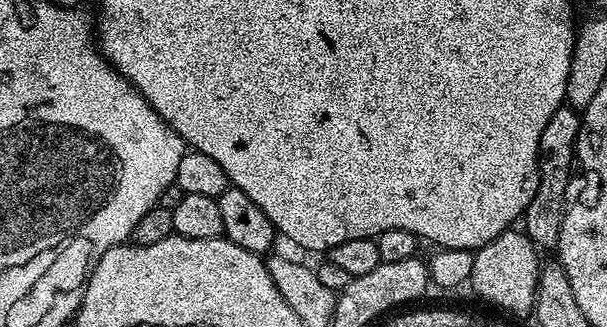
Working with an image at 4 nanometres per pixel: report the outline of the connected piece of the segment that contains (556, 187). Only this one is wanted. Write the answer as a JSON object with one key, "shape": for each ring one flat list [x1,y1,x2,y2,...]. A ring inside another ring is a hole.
{"shape":[[564,104,553,116,549,116,549,124,545,124,545,132,541,132,539,141,539,183,537,192,533,192,533,200,529,200,527,211,521,219,522,229,527,239,536,248,543,246,558,247,561,236,561,220,563,219,563,205,567,185,573,177,575,161,575,144,579,140,581,114]]}

